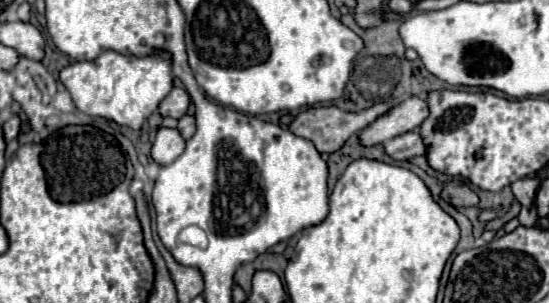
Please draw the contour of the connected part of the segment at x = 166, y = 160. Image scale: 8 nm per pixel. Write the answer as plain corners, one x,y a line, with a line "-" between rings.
159,126
157,128
157,138
153,142
151,156
157,164
171,164
181,152
185,150
185,140
181,138
179,130

